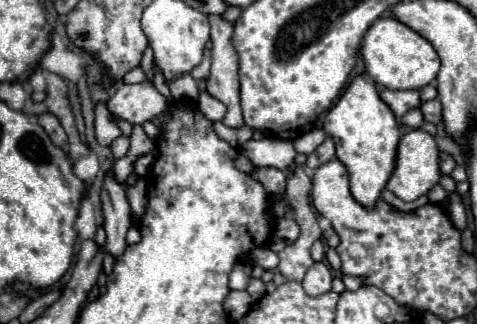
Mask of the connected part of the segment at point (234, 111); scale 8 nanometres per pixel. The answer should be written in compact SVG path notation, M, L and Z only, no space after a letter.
M208 16L208 22L210 22L210 38L212 38L212 68L210 68L210 78L208 78L208 94L226 106L226 116L222 122L228 128L244 128L244 118L242 118L242 110L240 110L238 58L236 58L236 50L232 48L232 42L230 42L234 26L224 22L220 16Z

